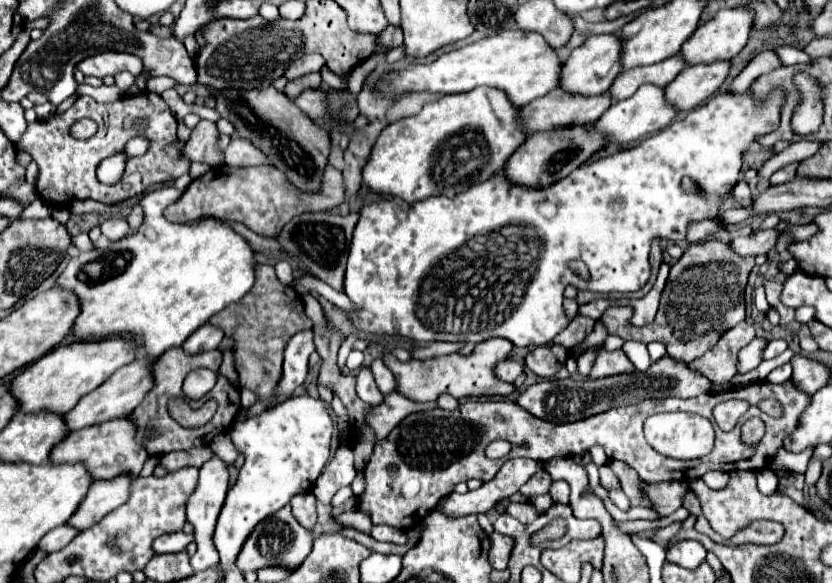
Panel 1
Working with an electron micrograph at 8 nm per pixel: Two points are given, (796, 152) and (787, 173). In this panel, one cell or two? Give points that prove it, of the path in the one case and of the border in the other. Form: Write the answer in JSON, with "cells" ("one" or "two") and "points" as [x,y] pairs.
{"cells":"two","points":[[769,180],[771,178],[771,175],[776,170],[779,170],[780,168],[783,168],[785,165],[788,164],[799,163]]}

